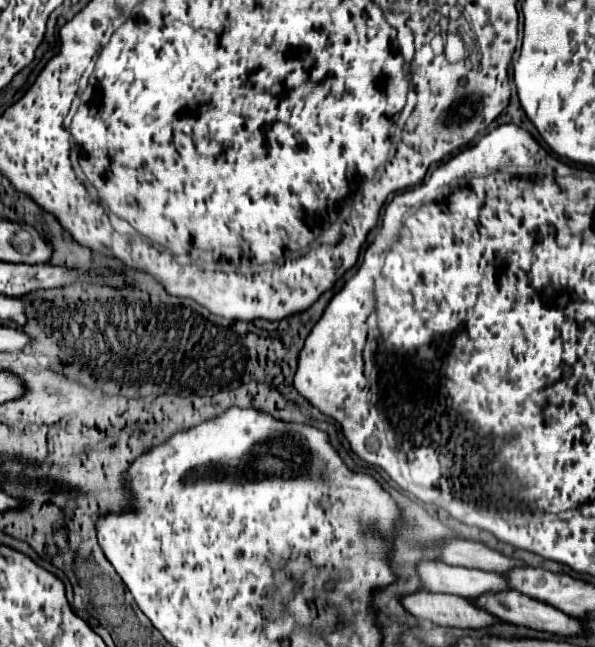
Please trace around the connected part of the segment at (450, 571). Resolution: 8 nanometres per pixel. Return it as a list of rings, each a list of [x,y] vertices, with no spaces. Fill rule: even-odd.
[[[420,563],[418,571],[424,587],[434,593],[454,593],[464,599],[478,599],[486,593],[510,591],[508,579],[498,573],[452,567],[446,563]]]

